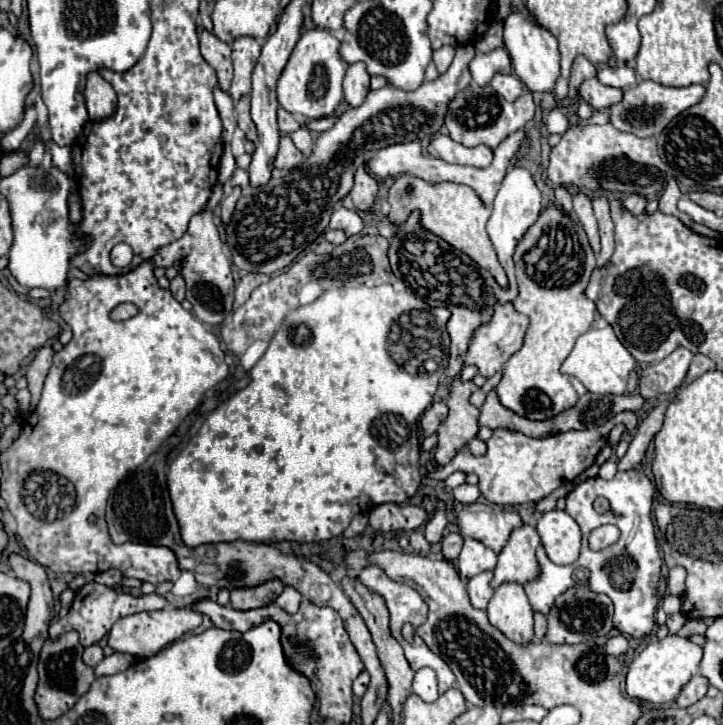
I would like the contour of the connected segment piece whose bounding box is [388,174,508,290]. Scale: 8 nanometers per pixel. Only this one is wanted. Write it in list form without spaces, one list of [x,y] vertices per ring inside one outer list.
[[[402,174],[396,178],[392,188],[388,190],[388,202],[392,206],[388,218],[394,224],[404,224],[412,210],[422,212],[422,226],[436,236],[442,236],[448,244],[458,248],[460,252],[468,254],[480,268],[488,270],[494,280],[500,284],[500,288],[508,288],[508,278],[504,268],[500,266],[494,246],[490,244],[490,238],[486,236],[486,220],[490,218],[490,208],[484,206],[484,202],[478,198],[478,194],[464,184],[452,184],[452,182],[440,182],[430,184],[418,176]]]

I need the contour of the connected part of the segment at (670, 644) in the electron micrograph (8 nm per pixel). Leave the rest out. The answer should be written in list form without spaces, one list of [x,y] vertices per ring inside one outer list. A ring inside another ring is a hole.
[[[666,636],[664,640],[654,640],[632,660],[626,676],[626,692],[630,698],[644,702],[674,702],[688,680],[698,674],[700,660],[702,648],[698,644],[692,644],[688,638]]]

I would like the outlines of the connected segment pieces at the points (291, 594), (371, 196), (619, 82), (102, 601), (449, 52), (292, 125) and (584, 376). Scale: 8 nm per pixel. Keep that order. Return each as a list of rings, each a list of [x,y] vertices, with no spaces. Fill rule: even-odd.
[[[286,586],[286,588],[284,588],[284,592],[278,596],[276,604],[278,604],[280,608],[284,608],[286,612],[294,614],[294,612],[298,610],[298,606],[300,606],[300,600],[302,600],[300,592],[298,592],[296,588],[292,588],[292,586]]]
[[[358,168],[356,170],[356,178],[354,178],[354,188],[350,190],[350,194],[344,196],[344,206],[350,210],[368,210],[372,208],[374,200],[376,200],[376,192],[378,192],[378,184],[376,180],[366,172],[366,168]]]
[[[606,66],[598,70],[596,78],[606,86],[624,90],[636,82],[636,72],[630,66]]]
[[[98,582],[86,584],[82,590],[76,592],[76,598],[70,606],[70,612],[50,626],[50,636],[58,636],[62,632],[76,630],[80,634],[80,644],[90,646],[90,644],[100,642],[110,632],[114,622],[118,622],[120,618],[136,614],[136,612],[144,612],[144,610],[162,610],[166,606],[168,606],[168,602],[164,600],[164,596],[158,596],[158,594],[146,594],[146,596],[136,598],[126,592],[116,592],[114,588],[108,588]]]
[[[442,46],[440,50],[434,50],[434,64],[436,64],[440,74],[448,70],[448,66],[452,64],[454,54],[456,54],[456,46]]]
[[[278,108],[278,128],[282,134],[290,134],[290,132],[300,128],[300,122],[290,112],[286,112],[284,108]]]
[[[598,315],[588,332],[584,332],[576,340],[572,352],[562,364],[562,372],[578,378],[592,394],[624,394],[628,378],[636,370],[636,366],[638,362],[634,360],[634,356],[620,344],[614,330]],[[597,323],[601,323],[601,327],[598,327]]]

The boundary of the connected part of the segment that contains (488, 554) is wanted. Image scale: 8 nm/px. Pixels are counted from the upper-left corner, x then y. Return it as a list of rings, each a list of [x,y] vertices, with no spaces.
[[[466,538],[462,552],[458,556],[458,574],[462,580],[468,580],[470,576],[476,576],[484,570],[494,570],[496,564],[496,552],[486,548],[482,542],[474,538]]]

